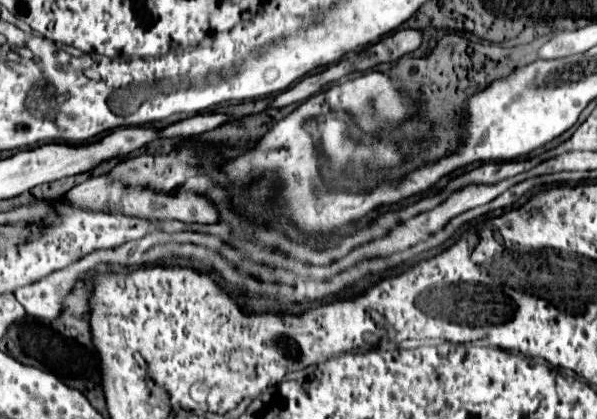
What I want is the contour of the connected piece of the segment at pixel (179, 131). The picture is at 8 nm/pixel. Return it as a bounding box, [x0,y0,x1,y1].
[164,114,228,138]

